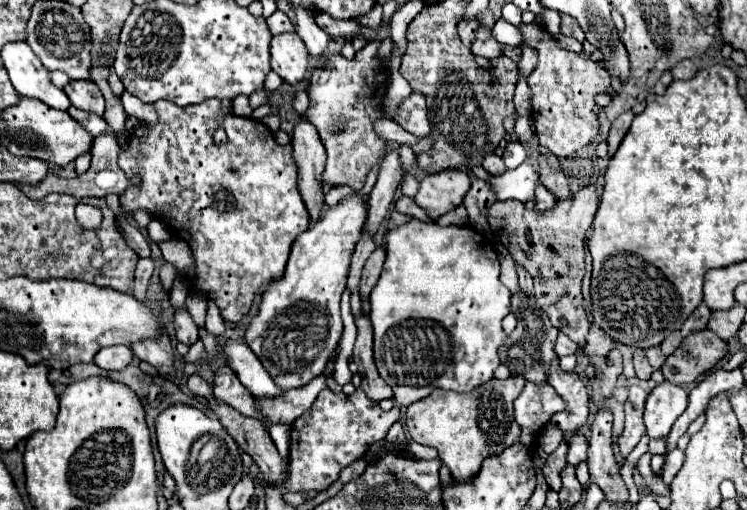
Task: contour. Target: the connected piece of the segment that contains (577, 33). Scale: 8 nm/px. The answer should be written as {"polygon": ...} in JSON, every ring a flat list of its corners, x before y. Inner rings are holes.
{"polygon":[[563,15,561,17,561,33,563,35,571,35,571,37,575,37,577,41,585,41,585,35,583,35,583,29,577,25,577,21,573,19,573,17,569,17,569,15]]}

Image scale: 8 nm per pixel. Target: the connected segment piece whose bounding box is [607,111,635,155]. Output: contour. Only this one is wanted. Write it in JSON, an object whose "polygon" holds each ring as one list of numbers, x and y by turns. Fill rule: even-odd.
{"polygon":[[625,111,623,115,619,115,615,121,613,121,613,127,609,131,609,137,607,137,607,145,609,145,609,155,613,155,617,151,617,147,621,145,623,137,627,135,629,127,631,127,631,121,633,121,633,111]]}

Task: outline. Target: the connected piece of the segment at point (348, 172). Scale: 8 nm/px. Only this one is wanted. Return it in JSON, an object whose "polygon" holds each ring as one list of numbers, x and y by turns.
{"polygon":[[381,37,369,41,361,51,357,51,355,59,351,61,343,55,333,55,325,65,315,67,311,75,307,87,311,105,299,119,315,125,327,149,327,165,323,173,325,185,349,185,351,189,361,191,367,173,379,161,383,147,387,147,387,141,373,129,373,123,377,119,387,119,385,99,389,77,379,61,381,41]]}

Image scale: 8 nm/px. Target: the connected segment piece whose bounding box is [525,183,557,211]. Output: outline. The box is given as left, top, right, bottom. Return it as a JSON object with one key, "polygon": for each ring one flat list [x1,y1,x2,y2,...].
{"polygon":[[537,183,535,197,529,199,529,201,525,203,525,207,527,207,527,209,533,209,533,211,547,211,549,205,555,205,555,203,557,203,557,199,553,199,553,195,545,189,545,185]]}

